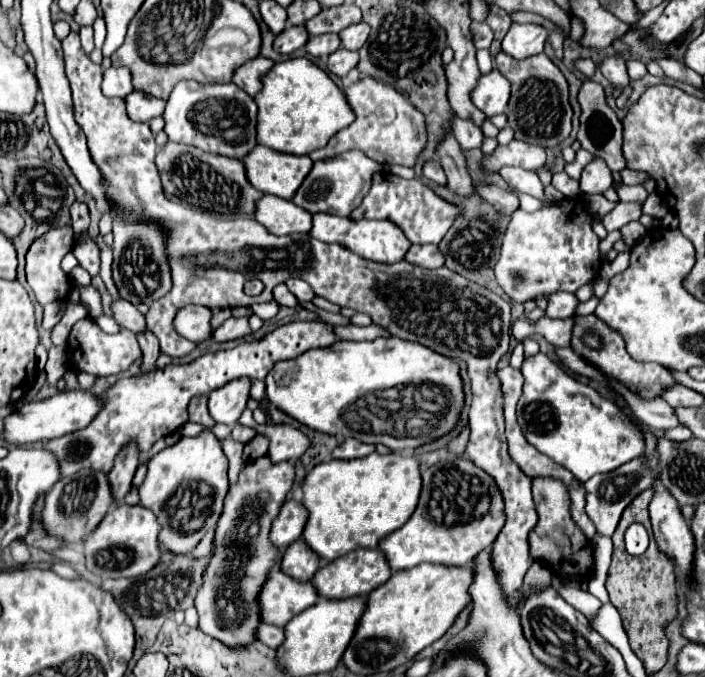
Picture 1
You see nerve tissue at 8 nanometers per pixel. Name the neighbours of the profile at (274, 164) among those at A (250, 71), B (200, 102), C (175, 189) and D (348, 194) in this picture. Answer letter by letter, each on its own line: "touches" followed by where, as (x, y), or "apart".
A: apart
B: touches (249, 151)
C: touches (249, 180)
D: touches (303, 181)

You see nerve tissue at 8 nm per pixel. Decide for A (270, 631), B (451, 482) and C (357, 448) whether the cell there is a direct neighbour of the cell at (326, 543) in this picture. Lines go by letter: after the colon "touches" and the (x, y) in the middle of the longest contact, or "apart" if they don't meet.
A: apart
B: touches (410, 516)
C: touches (353, 458)

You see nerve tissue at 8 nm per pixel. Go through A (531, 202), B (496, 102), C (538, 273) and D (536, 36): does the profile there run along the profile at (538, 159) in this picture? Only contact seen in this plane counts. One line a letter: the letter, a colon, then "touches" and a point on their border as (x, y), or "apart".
A: apart
B: apart
C: touches (517, 166)
D: apart

